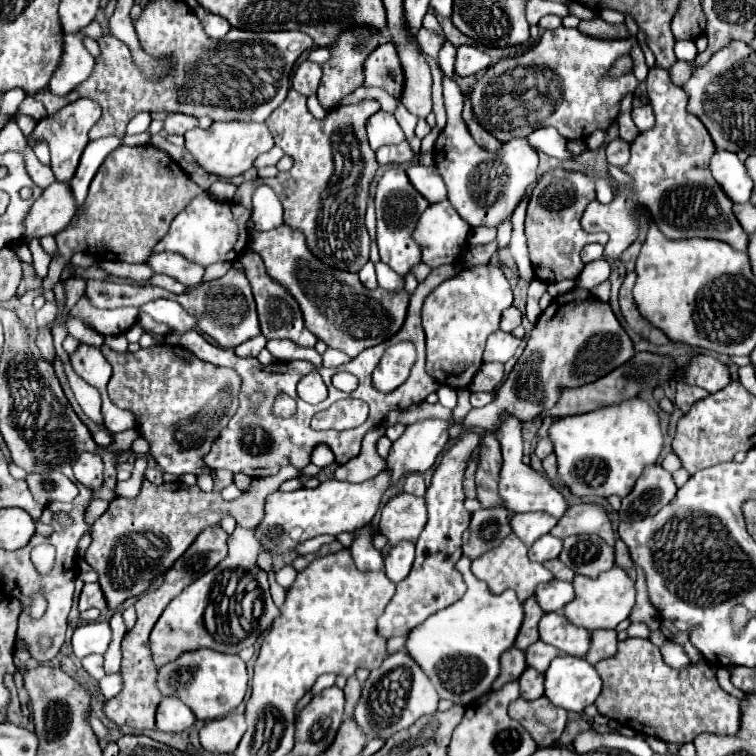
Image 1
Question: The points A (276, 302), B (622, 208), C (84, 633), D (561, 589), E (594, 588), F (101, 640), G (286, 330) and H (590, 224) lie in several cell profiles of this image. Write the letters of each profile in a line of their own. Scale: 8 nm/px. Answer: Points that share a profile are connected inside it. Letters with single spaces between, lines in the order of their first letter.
A G
B H
C F
D
E

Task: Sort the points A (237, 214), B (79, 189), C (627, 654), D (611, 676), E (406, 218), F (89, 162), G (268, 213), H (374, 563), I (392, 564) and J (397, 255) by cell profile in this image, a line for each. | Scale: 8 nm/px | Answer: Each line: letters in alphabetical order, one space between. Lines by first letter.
A
B F
C D
E J
G
H
I

